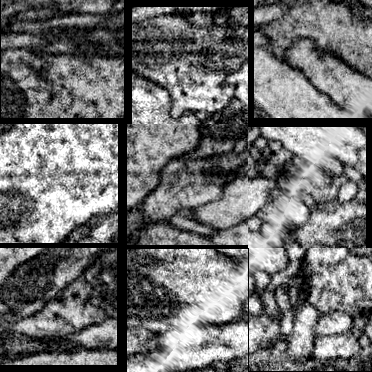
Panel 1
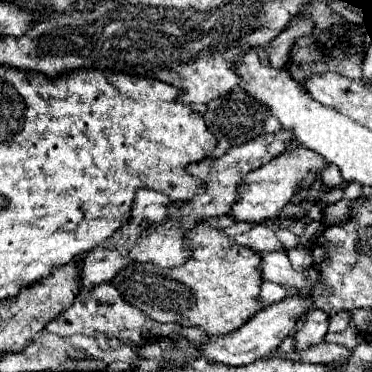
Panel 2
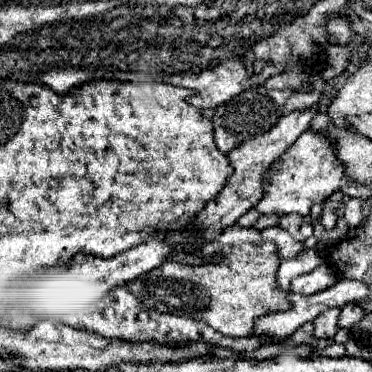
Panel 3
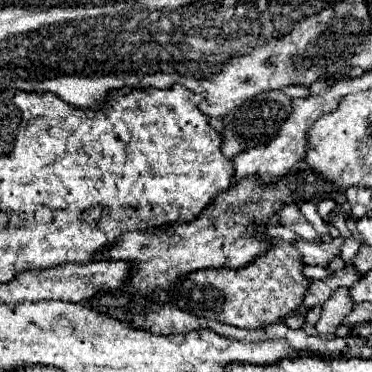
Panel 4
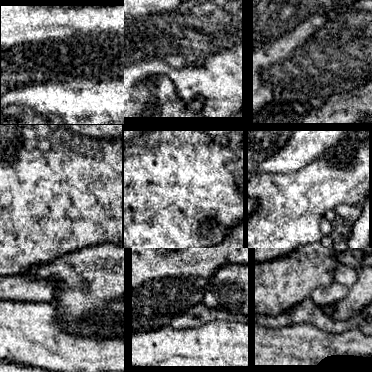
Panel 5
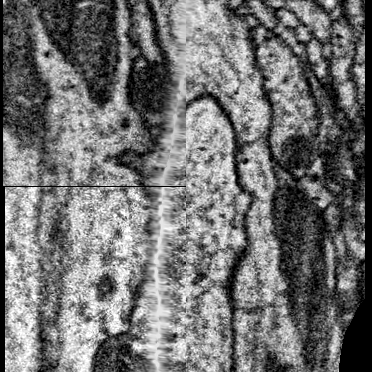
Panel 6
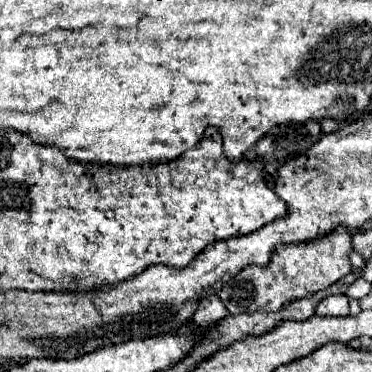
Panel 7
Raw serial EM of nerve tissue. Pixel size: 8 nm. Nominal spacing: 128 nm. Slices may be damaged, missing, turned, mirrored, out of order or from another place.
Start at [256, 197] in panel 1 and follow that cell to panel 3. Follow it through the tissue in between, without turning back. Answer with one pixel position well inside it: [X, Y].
[307, 174]

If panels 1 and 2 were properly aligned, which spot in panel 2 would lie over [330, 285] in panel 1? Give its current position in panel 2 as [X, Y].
[326, 291]

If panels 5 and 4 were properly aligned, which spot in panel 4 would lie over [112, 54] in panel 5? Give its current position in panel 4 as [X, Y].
[111, 49]

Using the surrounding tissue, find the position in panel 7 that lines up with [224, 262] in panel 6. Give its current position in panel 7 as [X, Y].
[113, 242]

